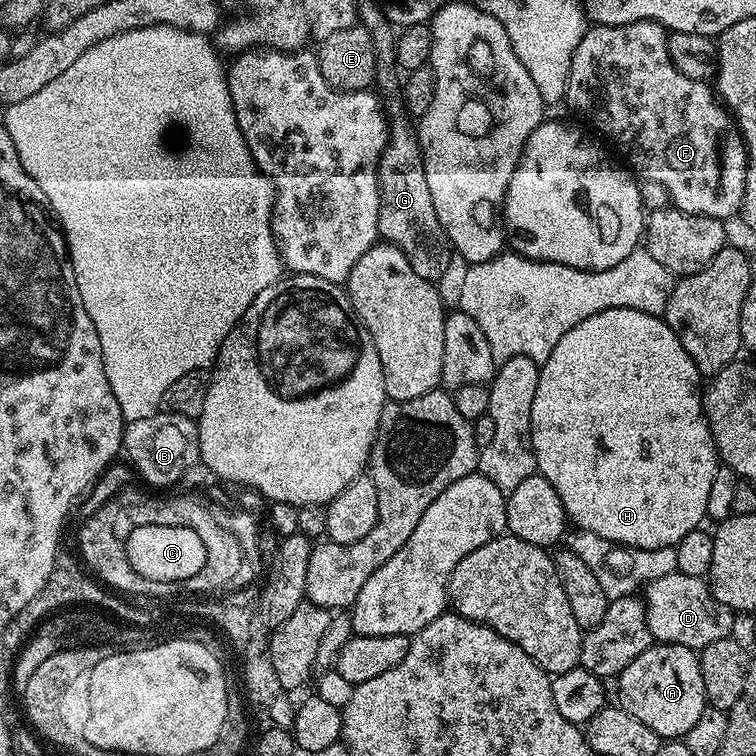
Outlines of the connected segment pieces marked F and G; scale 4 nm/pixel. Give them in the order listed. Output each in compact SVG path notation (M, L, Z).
M639 20L629 24L602 24L589 27L588 31L584 33L582 42L578 42L578 50L574 50L566 100L567 103L572 103L602 135L609 136L620 147L621 154L628 159L626 161L627 167L637 177L650 182L659 182L662 186L666 186L672 204L678 210L682 210L686 214L698 214L699 216L709 216L715 220L727 221L728 216L734 215L735 212L737 215L743 209L746 174L748 173L748 151L744 145L744 139L740 137L740 129L736 127L732 113L724 107L711 83L686 78L686 74L682 74L682 70L678 70L678 66L674 66L668 49L668 32L657 20Z
M399 99L389 104L387 101L386 116L390 121L388 144L376 167L380 183L379 239L402 250L418 278L438 282L446 266L450 266L454 249L446 230L442 230L442 222L438 222L438 214L434 214L434 198L430 198L430 185L426 182L424 155L420 153L420 141L413 125L412 128L408 125L409 117L403 103Z

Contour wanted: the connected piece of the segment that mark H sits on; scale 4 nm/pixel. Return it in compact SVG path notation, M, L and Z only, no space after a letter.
M615 308L602 310L602 314L586 318L586 322L578 322L574 330L566 330L558 346L550 350L550 358L546 358L546 362L540 365L538 390L534 390L532 407L532 452L536 455L539 475L544 476L550 486L554 486L554 490L558 490L558 498L562 498L564 513L568 515L569 521L576 528L585 528L598 534L598 538L606 538L611 544L653 552L659 548L673 547L682 538L686 538L686 534L701 527L708 515L706 498L710 498L710 482L714 482L718 467L716 443L712 441L712 431L704 418L701 374L671 326L661 317L651 316L642 310Z

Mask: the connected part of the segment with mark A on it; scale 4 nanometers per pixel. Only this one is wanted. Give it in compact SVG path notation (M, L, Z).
M653 643L620 672L618 683L619 707L634 714L638 722L650 726L650 730L662 738L684 737L706 707L700 661L697 653L686 646Z

